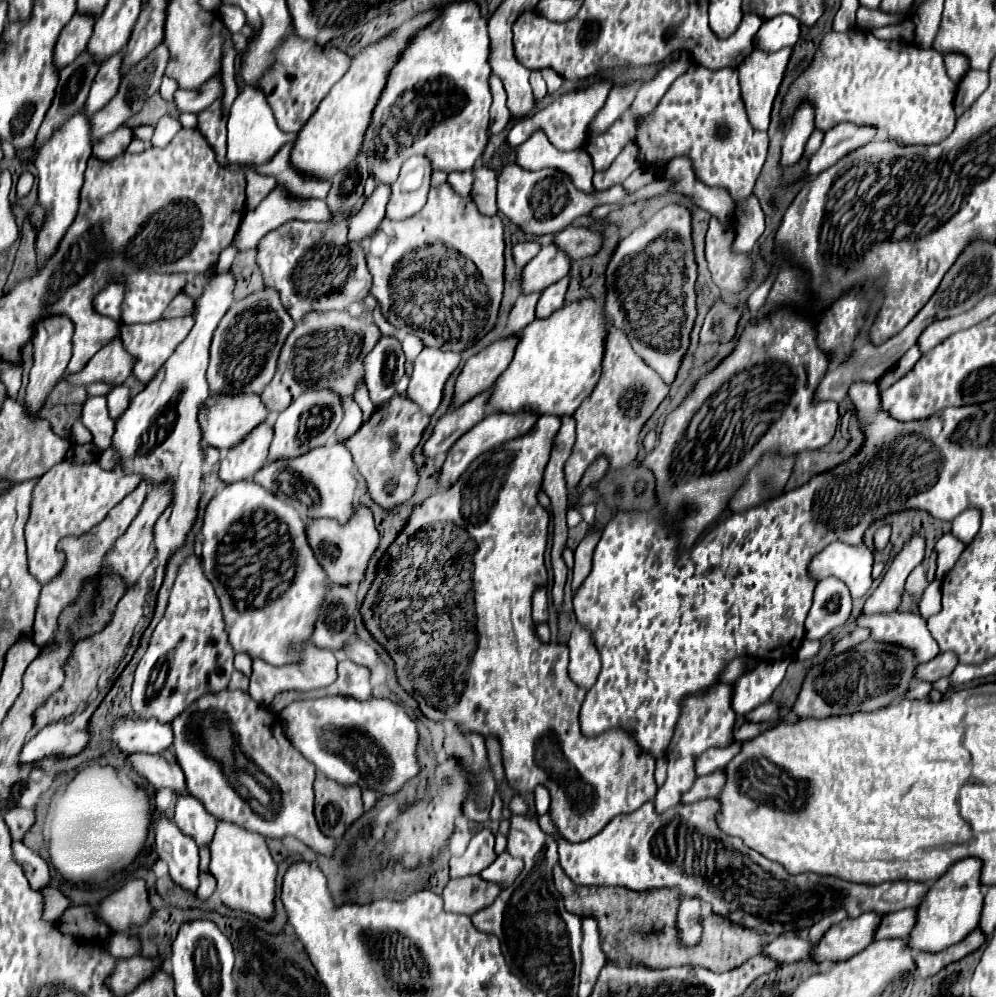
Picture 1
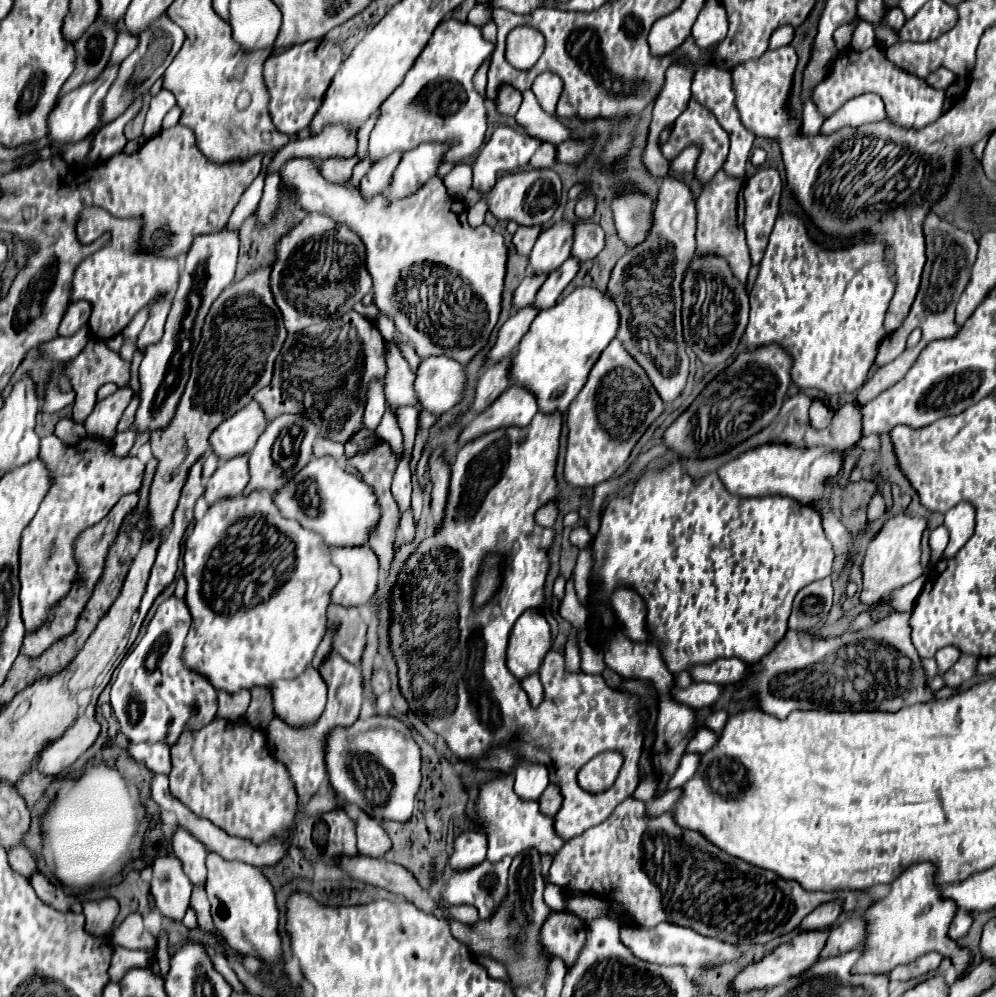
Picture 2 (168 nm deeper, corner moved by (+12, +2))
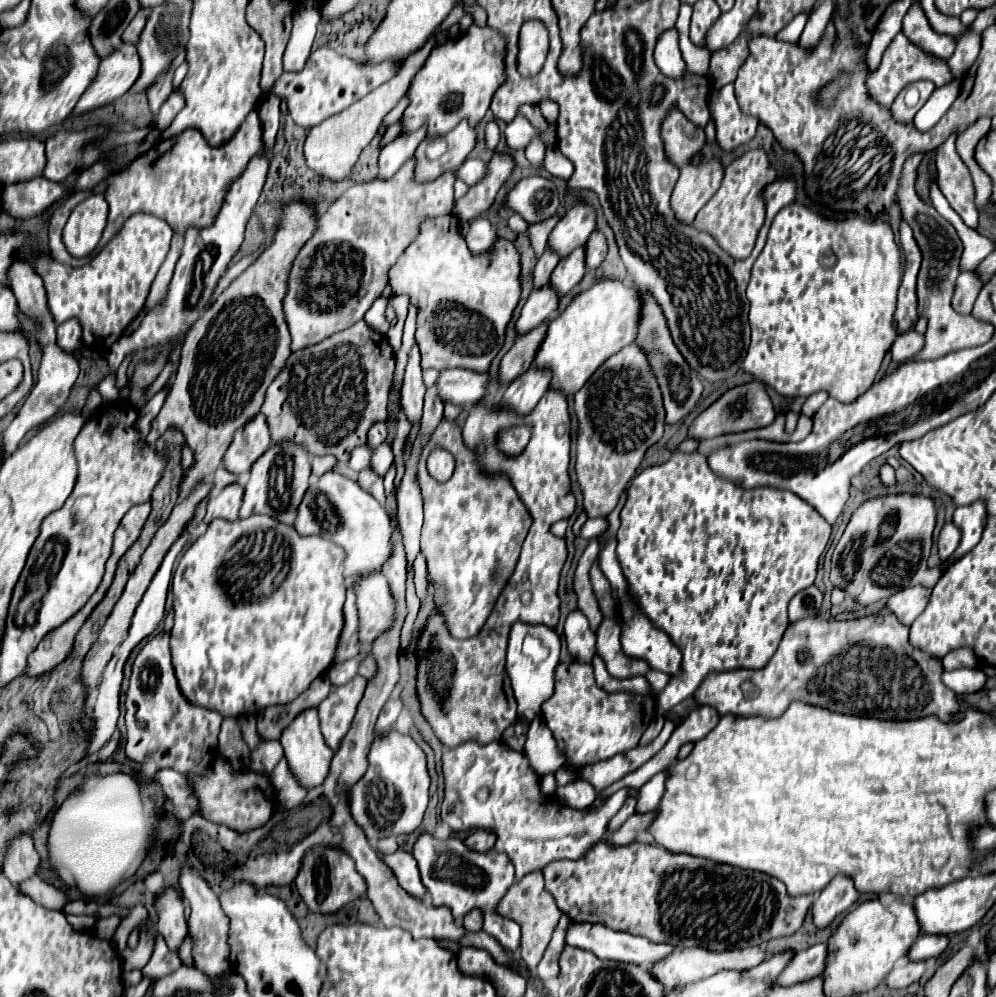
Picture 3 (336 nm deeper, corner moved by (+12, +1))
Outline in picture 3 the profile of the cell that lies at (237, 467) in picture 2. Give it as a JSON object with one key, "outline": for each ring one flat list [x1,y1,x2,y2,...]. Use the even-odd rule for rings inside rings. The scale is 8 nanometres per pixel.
{"outline":[[232,483,226,489,220,491,218,497,210,497,208,501,208,511,204,521,210,523,214,519,226,519,226,521,236,521,238,519,238,509,242,505,242,485]]}

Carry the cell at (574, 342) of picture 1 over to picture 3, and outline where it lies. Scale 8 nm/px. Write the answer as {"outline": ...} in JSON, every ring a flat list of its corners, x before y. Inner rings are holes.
{"outline":[[610,279,600,281,594,287,590,287,588,291,574,297,574,301,556,319,552,319,548,323,548,335,536,353,536,367,540,367,540,369,548,367,552,371,552,383,550,383,552,389,572,395,578,389,582,389,582,385,590,379,590,375,608,357,616,355,616,351,634,343,638,321,640,321,640,291,634,285,624,283,624,281,610,281]]}

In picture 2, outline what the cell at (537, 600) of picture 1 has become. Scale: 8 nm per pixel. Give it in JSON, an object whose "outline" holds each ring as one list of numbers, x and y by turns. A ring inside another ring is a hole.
{"outline":[[538,610,524,612,510,634,508,644,508,668,520,680,532,672,538,672,538,666,544,654,550,650,550,626]]}

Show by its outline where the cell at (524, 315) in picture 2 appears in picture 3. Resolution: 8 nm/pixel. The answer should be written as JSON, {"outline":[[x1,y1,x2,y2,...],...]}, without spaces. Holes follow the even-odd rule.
{"outline":[[550,283,540,289,534,289,522,307,520,319,516,321,516,331,528,333,530,329,542,325,552,315,556,315,556,309,558,309,558,293,552,289]]}

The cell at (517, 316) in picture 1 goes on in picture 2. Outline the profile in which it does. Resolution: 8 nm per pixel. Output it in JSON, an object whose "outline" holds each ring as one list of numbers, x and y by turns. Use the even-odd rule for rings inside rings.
{"outline":[[540,274,540,276,526,276,520,286,516,288,514,296,512,296,512,310,520,310,528,304,534,302,534,296,538,292,538,288,542,286,542,282,546,280,546,274]]}

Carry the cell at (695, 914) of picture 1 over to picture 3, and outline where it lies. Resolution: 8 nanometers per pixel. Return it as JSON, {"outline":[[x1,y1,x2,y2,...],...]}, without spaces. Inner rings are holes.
{"outline":[[570,923,566,931,566,945,578,947,578,949,588,949,596,953,602,961,620,961,620,963,632,963,632,965,642,965,642,967,652,967,656,961,666,957,674,947,664,945,664,943,652,943,646,941,644,937,628,935,622,931,612,931,604,925,592,925,592,923]]}

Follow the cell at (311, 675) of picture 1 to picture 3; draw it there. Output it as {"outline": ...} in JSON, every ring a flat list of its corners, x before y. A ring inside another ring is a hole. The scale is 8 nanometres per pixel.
{"outline":[[306,709,290,723,290,727,280,737,280,743,284,747,284,759,288,761,290,773,296,777,298,785,302,785,308,791,326,781,330,761,332,761,332,755,334,755,334,751,324,743,318,723,320,723,318,721,318,711,316,709]]}

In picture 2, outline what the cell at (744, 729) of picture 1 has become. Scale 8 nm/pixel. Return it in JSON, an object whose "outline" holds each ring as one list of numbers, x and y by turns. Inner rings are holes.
{"outline":[[702,726,700,732,696,732,696,736,692,738,692,742,688,744,688,750,686,750,686,752,698,752,698,754,704,754,704,752,708,752,708,750,714,746,716,740,718,740,718,734,716,734,714,730]]}

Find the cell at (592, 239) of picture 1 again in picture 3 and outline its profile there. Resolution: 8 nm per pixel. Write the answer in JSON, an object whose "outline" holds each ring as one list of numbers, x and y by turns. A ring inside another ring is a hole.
{"outline":[[594,231,586,243,586,267,596,269,606,257,606,239,600,231]]}

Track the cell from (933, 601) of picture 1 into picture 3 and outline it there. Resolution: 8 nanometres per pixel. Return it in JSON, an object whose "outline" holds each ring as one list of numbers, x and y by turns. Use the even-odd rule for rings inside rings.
{"outline":[[894,613,868,615,854,621,826,621,822,617,810,617,808,621,790,623,778,651,772,655,768,665,760,671,734,669,728,673,710,673,696,689,694,699,698,705,714,707,720,715,764,715,780,717,790,701,806,701,836,713,896,719,908,721,918,717,940,717,940,721,960,721,964,707,952,689,942,683,944,667,940,661,932,661,928,653,916,649,908,641,908,627,902,625]]}

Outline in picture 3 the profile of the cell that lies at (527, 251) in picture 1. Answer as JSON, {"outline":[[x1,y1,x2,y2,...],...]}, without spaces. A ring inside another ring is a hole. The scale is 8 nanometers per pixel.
{"outline":[[558,215,542,221,542,223,534,223,528,227,528,235,530,235,530,241,532,241,532,247,536,251,536,255,542,255,546,251,546,245,548,245,548,237,552,233,552,229,556,227,556,223,560,221]]}

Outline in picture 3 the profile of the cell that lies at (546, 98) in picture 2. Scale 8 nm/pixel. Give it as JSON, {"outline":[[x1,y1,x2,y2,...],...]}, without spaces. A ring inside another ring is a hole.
{"outline":[[542,101,538,107,548,123,554,123,558,119,558,105,554,101]]}

